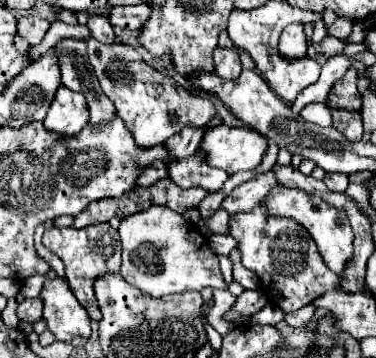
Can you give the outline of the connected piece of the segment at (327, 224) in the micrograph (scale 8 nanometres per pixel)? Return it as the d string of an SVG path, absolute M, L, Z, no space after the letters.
M290 187L274 189L274 193L270 195L270 201L264 201L262 205L266 205L268 215L292 217L292 219L300 221L300 225L304 225L308 229L308 233L312 235L312 239L316 241L326 267L330 271L334 271L338 277L344 275L342 271L348 267L348 263L352 259L352 229L350 229L350 221L346 221L346 215L342 211L326 205L318 197L310 197L310 195L306 195L298 189L290 189Z

